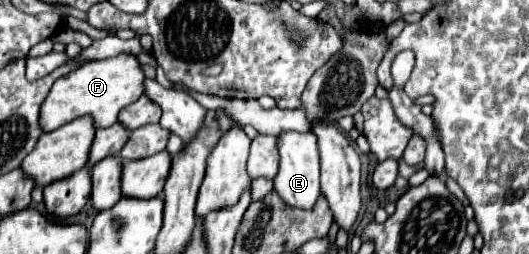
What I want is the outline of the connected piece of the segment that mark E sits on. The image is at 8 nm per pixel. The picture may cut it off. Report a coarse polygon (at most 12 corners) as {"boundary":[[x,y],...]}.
{"boundary":[[314,133],[278,137],[274,189],[286,205],[312,209],[320,197]]}

